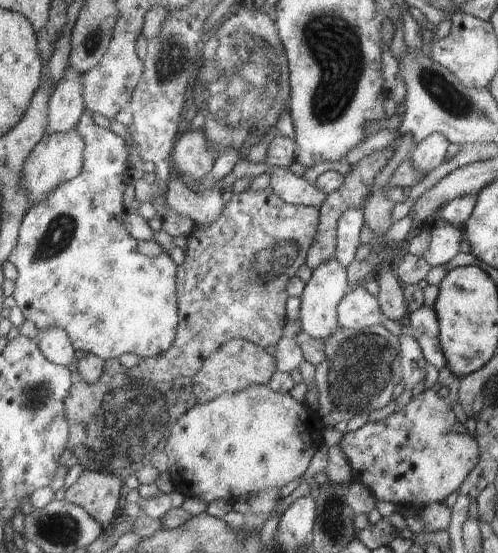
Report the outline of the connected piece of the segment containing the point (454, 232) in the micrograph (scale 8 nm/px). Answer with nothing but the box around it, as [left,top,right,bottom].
[422,222,463,266]

